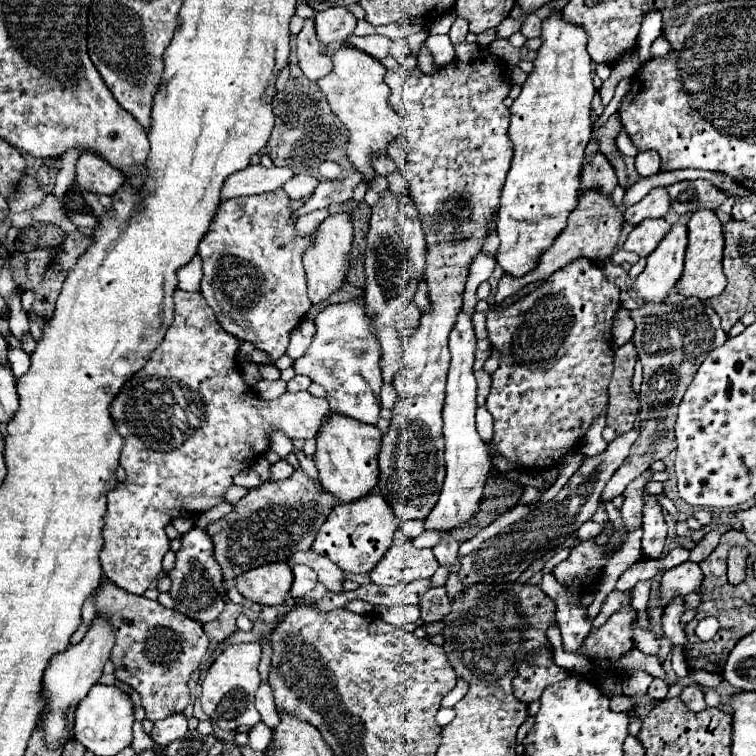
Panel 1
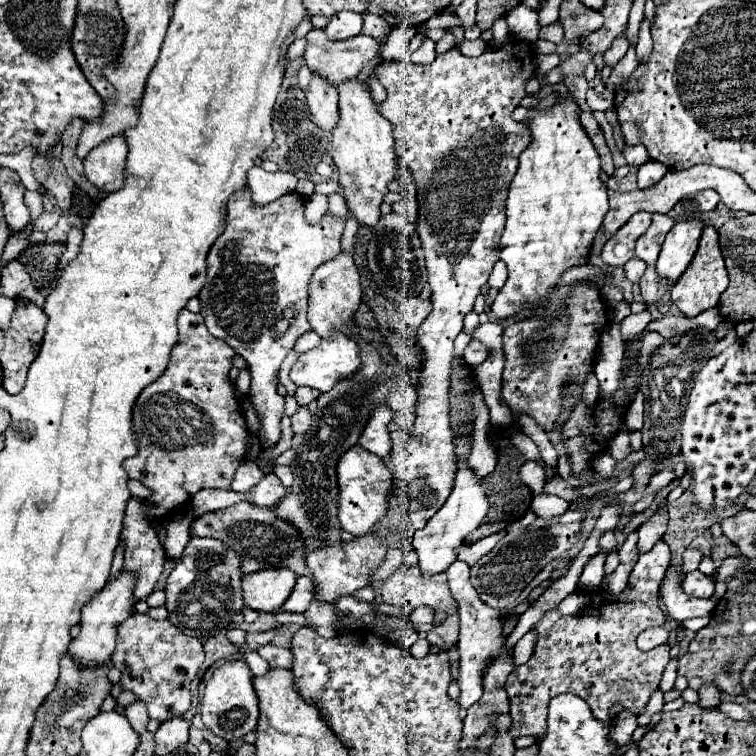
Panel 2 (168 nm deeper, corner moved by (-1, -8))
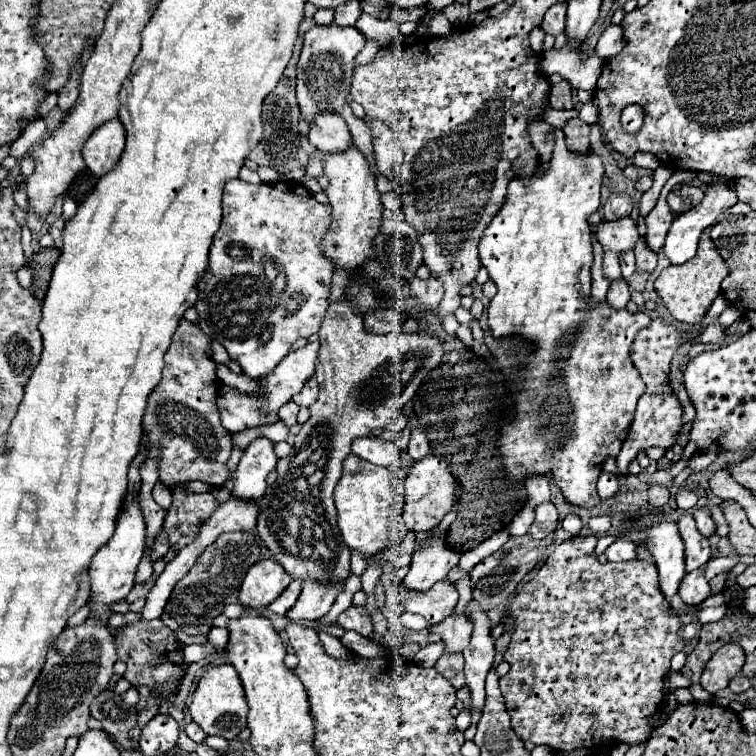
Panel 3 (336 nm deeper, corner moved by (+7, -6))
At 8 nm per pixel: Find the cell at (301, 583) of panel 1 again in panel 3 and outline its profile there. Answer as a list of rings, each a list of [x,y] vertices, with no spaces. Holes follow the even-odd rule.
[[[292,582],[270,606],[268,606],[268,610],[272,610],[274,614],[286,614],[292,606],[294,606],[294,602],[298,600],[298,596],[300,596],[300,590],[302,590],[302,586],[300,586],[300,582]]]

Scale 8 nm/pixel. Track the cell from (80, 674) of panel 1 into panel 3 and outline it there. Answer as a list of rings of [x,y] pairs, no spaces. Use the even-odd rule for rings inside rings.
[[[138,492],[134,494],[132,500],[124,498],[122,508],[118,512],[116,518],[116,528],[112,538],[94,554],[92,564],[90,564],[90,578],[92,578],[92,588],[90,588],[90,612],[100,620],[100,622],[108,622],[108,614],[112,614],[110,604],[112,602],[122,602],[128,592],[134,586],[134,576],[136,576],[136,568],[140,564],[140,558],[144,554],[146,548],[146,522],[144,522],[144,514],[140,508],[140,498]]]

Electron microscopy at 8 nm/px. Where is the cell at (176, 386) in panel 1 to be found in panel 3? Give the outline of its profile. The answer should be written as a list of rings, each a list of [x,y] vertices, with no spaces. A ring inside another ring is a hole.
[[[186,320],[180,322],[172,346],[168,348],[164,356],[164,370],[162,370],[162,382],[152,392],[148,400],[148,408],[142,420],[144,432],[150,442],[150,458],[160,456],[160,480],[168,486],[174,486],[174,482],[180,480],[200,480],[210,486],[224,486],[230,478],[228,472],[228,458],[232,450],[232,440],[228,432],[220,424],[220,414],[216,410],[216,394],[218,394],[218,378],[216,378],[216,364],[210,358],[210,338],[198,330],[196,324],[190,324]]]

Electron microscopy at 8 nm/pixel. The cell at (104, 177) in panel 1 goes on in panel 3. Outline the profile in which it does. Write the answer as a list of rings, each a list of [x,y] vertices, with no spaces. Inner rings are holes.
[[[112,118],[96,128],[82,148],[82,156],[92,174],[106,174],[120,158],[126,142],[126,128],[120,118]]]

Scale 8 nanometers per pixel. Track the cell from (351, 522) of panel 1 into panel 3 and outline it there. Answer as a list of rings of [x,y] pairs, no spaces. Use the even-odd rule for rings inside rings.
[[[302,582],[302,594],[288,610],[286,618],[292,622],[302,620],[320,620],[326,616],[336,600],[336,596],[342,592],[344,586],[316,586],[316,582]]]

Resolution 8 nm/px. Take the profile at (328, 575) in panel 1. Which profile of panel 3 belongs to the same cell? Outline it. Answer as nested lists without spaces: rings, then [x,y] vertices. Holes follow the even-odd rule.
[[[350,606],[346,612],[342,612],[340,618],[338,618],[338,624],[340,624],[344,630],[354,630],[354,632],[366,636],[366,638],[370,638],[372,632],[374,632],[370,614],[366,616],[366,614],[364,614],[364,608],[356,608],[356,606]]]

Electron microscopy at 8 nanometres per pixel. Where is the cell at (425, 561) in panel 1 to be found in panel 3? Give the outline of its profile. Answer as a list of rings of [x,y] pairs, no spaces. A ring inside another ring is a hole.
[[[442,580],[428,594],[412,594],[406,592],[406,610],[414,614],[422,614],[430,626],[440,624],[446,616],[450,616],[458,602],[458,590],[448,582]]]

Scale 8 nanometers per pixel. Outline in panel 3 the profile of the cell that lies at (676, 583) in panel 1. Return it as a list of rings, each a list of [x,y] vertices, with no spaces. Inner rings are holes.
[[[700,566],[698,570],[694,572],[688,572],[680,584],[680,598],[684,600],[684,604],[700,604],[708,598],[710,594],[710,584],[708,580],[704,578],[704,570],[706,566]]]

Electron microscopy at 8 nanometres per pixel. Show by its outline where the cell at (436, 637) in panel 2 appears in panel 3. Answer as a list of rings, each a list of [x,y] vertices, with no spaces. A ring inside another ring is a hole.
[[[444,654],[438,664],[436,670],[440,674],[444,674],[444,678],[450,680],[450,684],[460,690],[466,686],[466,678],[464,678],[464,658],[460,654]]]

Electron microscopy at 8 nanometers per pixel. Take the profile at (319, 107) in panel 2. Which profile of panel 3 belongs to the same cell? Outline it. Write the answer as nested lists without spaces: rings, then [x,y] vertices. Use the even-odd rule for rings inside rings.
[[[324,114],[324,118],[316,116],[316,122],[310,126],[308,140],[326,154],[340,154],[350,148],[352,134],[340,114]]]

